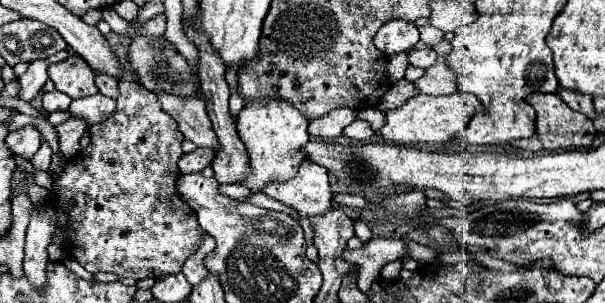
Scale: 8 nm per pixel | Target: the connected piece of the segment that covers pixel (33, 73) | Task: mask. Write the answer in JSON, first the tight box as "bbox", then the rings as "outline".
{"bbox":[20,50,70,102],"outline":[[[64,50],[64,52],[58,52],[58,54],[50,56],[50,58],[30,62],[28,70],[20,76],[20,98],[24,102],[30,102],[48,80],[48,66],[58,62],[58,60],[66,60],[68,56],[70,56],[70,52]]]}

